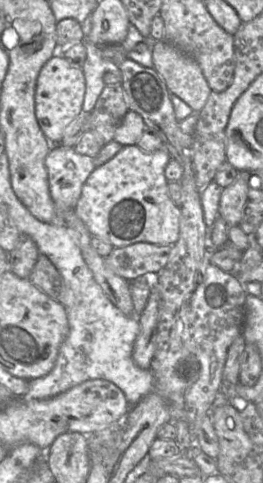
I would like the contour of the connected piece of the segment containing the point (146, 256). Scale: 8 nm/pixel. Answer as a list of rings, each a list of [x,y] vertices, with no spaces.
[[[137,242],[114,248],[104,258],[108,267],[127,281],[140,276],[156,277],[168,263],[172,247],[172,245]]]

